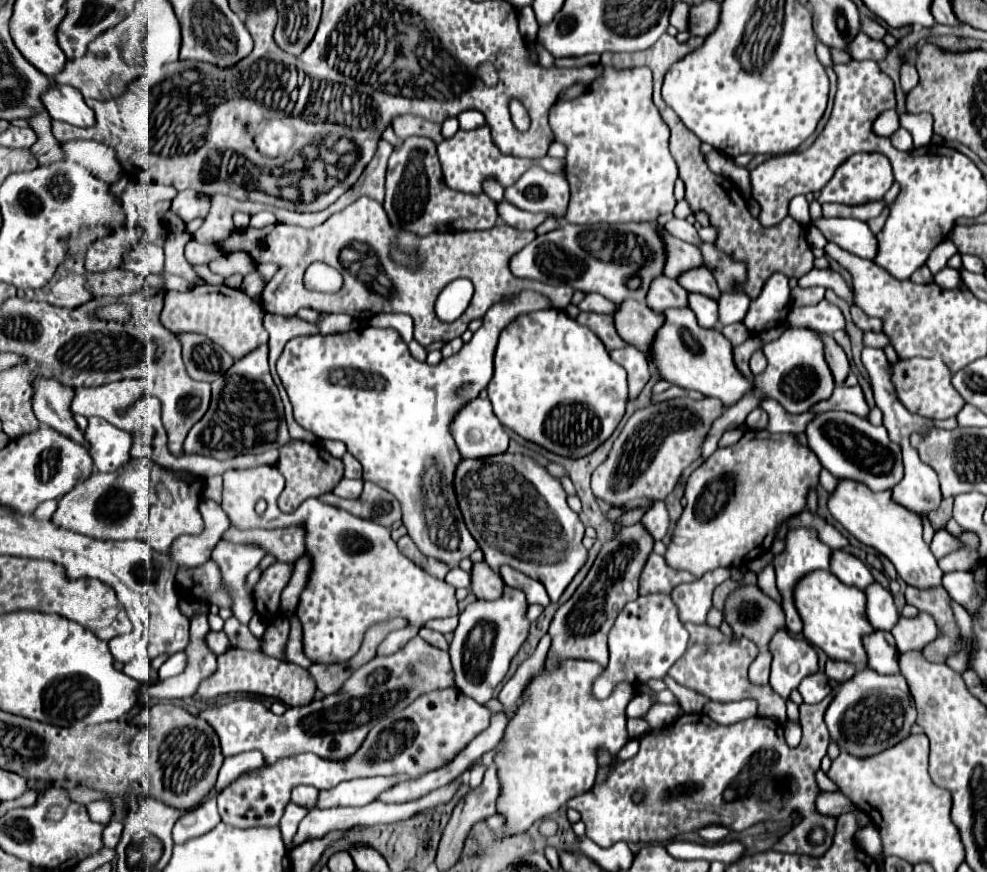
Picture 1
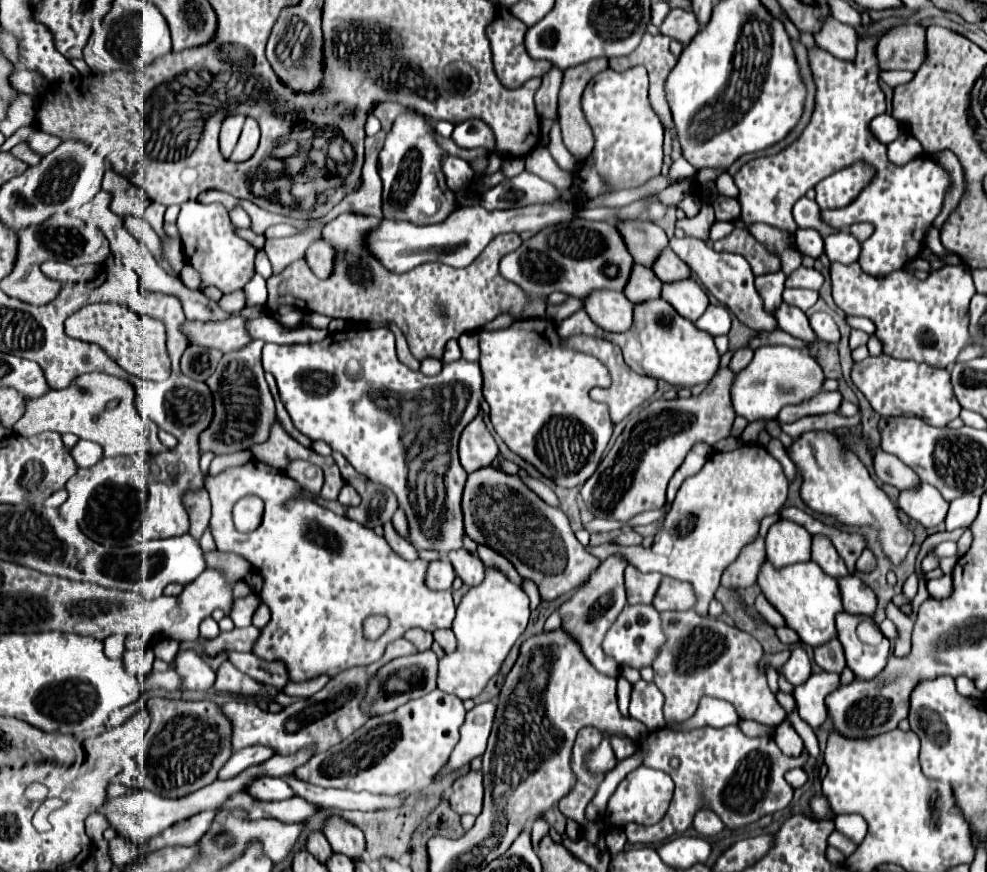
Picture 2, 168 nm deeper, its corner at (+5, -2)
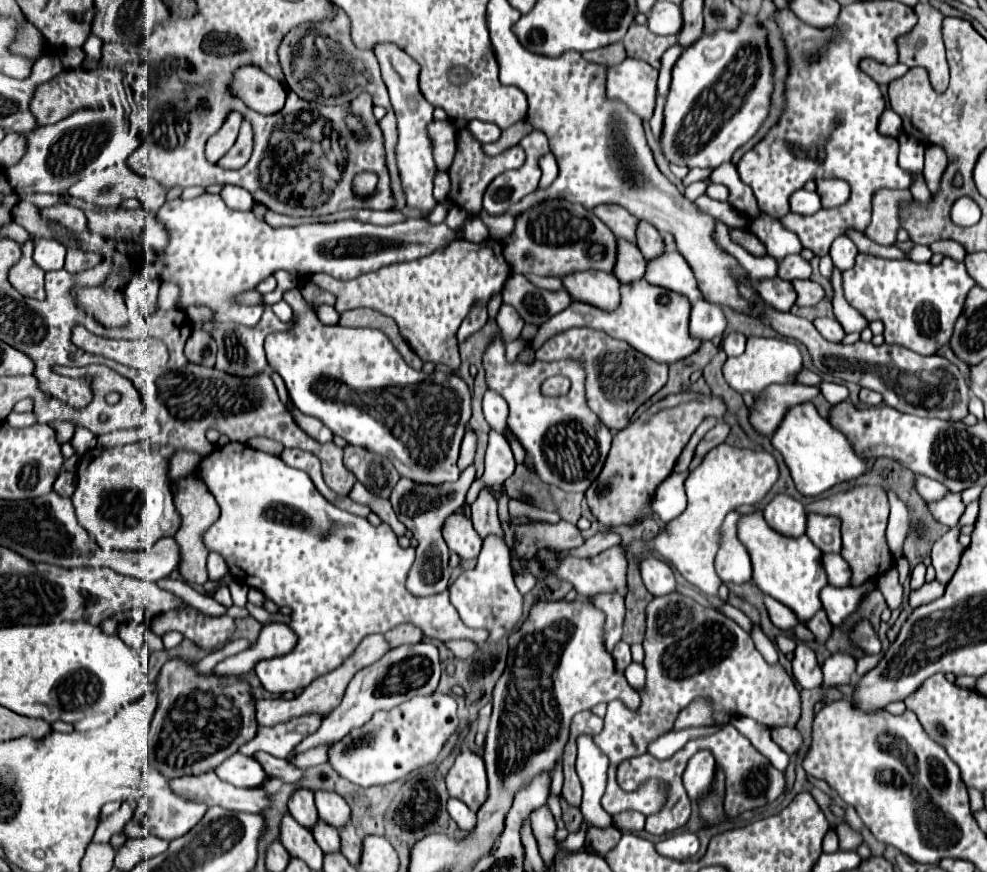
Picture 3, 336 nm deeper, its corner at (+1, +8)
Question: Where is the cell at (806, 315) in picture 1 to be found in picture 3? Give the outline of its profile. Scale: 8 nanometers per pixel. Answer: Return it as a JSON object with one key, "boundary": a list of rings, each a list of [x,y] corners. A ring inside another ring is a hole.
{"boundary":[[[818,317],[818,319],[814,319],[814,327],[822,333],[824,339],[828,339],[832,343],[840,343],[842,337],[844,337],[844,329],[842,329],[842,325],[836,319]]]}

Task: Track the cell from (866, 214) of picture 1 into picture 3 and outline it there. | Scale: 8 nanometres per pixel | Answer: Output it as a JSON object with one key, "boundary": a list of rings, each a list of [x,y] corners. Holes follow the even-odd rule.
{"boundary":[[[854,1],[852,5],[842,7],[840,19],[832,29],[810,27],[800,21],[790,9],[778,11],[776,19],[782,27],[790,57],[790,77],[786,81],[788,103],[778,125],[774,125],[754,149],[744,153],[744,157],[736,165],[740,179],[752,187],[760,211],[766,211],[770,217],[778,219],[782,217],[782,213],[790,213],[790,195],[802,189],[808,179],[838,175],[840,179],[846,179],[850,183],[852,195],[850,215],[834,217],[834,239],[838,235],[844,235],[848,227],[864,231],[870,221],[874,193],[878,189],[910,189],[914,177],[900,169],[896,161],[896,139],[878,133],[878,119],[886,103],[878,83],[860,69],[860,61],[864,57],[872,57],[886,65],[898,63],[896,37],[908,33],[916,25],[916,15],[912,7],[898,1]]]}

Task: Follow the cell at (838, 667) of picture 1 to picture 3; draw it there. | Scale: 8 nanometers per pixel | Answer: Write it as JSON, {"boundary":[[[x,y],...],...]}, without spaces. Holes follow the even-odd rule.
{"boundary":[[[818,611],[808,623],[806,623],[806,627],[814,633],[814,637],[816,637],[816,643],[820,643],[820,645],[826,645],[826,641],[830,639],[830,635],[832,635],[832,625],[830,625],[830,621],[828,621],[828,617],[826,617],[826,613],[824,611]]]}

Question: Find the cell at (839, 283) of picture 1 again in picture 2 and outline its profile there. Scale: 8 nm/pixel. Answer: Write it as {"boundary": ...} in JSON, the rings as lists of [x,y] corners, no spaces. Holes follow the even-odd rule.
{"boundary":[[[800,266],[786,277],[785,288],[804,288],[819,290],[824,282],[822,274],[814,268]]]}

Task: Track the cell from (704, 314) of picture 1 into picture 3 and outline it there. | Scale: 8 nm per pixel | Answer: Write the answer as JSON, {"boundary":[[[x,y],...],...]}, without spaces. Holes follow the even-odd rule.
{"boundary":[[[668,251],[662,257],[648,261],[646,281],[652,285],[670,289],[674,293],[682,293],[684,297],[690,299],[690,303],[702,297],[694,271],[678,251]]]}

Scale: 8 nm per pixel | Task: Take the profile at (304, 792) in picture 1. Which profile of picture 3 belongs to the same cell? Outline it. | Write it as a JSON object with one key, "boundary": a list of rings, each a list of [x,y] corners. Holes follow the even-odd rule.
{"boundary":[[[234,753],[230,759],[226,759],[216,769],[216,775],[222,781],[228,781],[238,787],[262,787],[268,779],[264,767],[254,757],[246,757],[242,753]]]}

